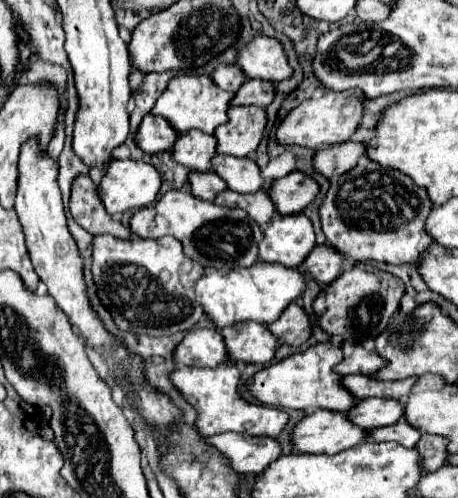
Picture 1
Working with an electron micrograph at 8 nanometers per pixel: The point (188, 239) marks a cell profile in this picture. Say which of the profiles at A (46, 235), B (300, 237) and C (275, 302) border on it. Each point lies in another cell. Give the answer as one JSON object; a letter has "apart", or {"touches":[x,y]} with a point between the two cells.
{"A":"apart","B":{"touches":[258,243]},"C":{"touches":[231,267]}}

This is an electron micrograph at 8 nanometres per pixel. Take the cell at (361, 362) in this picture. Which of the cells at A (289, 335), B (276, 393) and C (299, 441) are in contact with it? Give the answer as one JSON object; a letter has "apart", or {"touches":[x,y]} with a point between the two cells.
{"A":"apart","B":{"touches":[335,366]},"C":"apart"}

